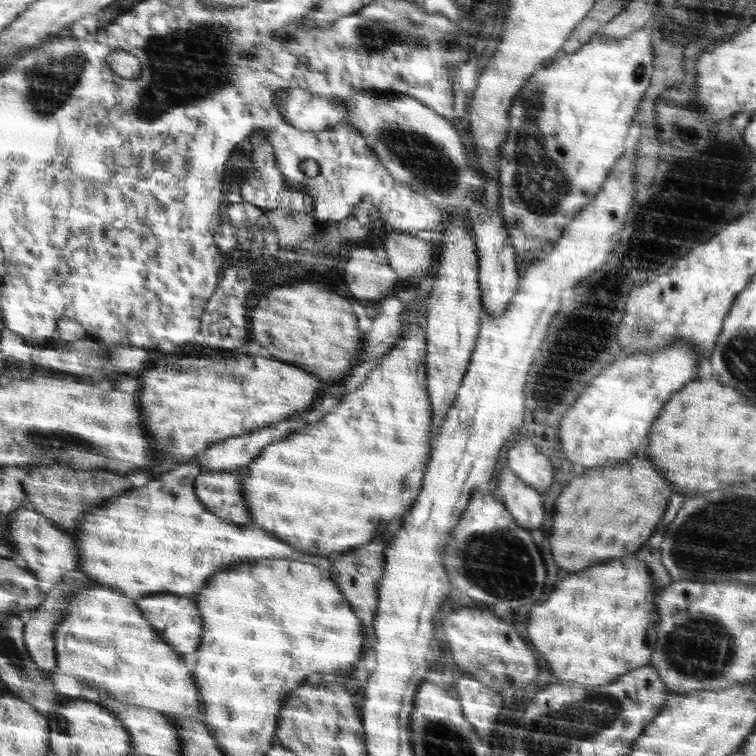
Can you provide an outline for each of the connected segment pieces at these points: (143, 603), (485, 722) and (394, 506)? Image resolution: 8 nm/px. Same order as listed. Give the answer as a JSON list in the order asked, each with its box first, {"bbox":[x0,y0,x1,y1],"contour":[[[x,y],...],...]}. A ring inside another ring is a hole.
[{"bbox":[137,593,203,663],"contour":[[[158,593],[137,599],[137,606],[140,607],[141,613],[145,615],[145,619],[153,626],[153,629],[165,639],[165,642],[168,642],[180,654],[188,656],[188,661],[192,663],[200,644],[203,625],[193,597]]]},{"bbox":[453,674,502,738],"contour":[[[468,674],[456,680],[453,692],[460,699],[465,718],[473,724],[474,730],[481,738],[488,738],[500,714],[498,708],[502,708],[502,696]]]},{"bbox":[240,282,436,557],"contour":[[[420,282],[418,285],[414,298],[398,295],[405,312],[401,337],[362,385],[342,396],[333,410],[318,422],[268,444],[246,468],[240,467],[252,525],[261,526],[268,534],[302,552],[336,557],[374,540],[386,532],[390,522],[395,518],[405,518],[413,507],[423,485],[436,429],[432,424],[426,386],[425,331],[419,323],[421,308],[418,303],[425,295],[425,285]]]}]

